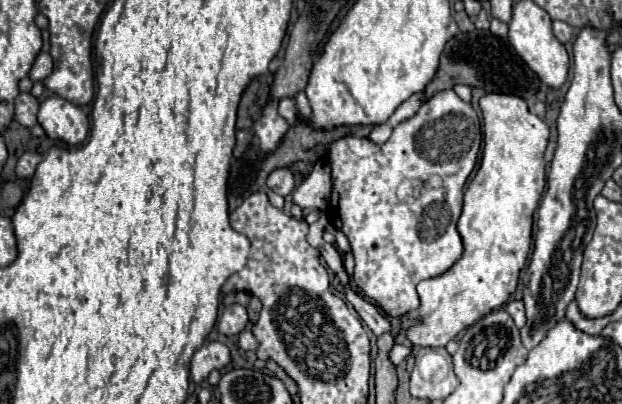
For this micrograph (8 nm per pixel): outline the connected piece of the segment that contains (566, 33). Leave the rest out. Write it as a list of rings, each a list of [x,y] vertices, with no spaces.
[[[555,20],[555,22],[553,22],[553,34],[555,34],[555,38],[557,38],[559,42],[565,44],[565,42],[571,38],[573,30],[571,30],[569,24],[565,24],[565,22],[561,22],[561,20]]]

